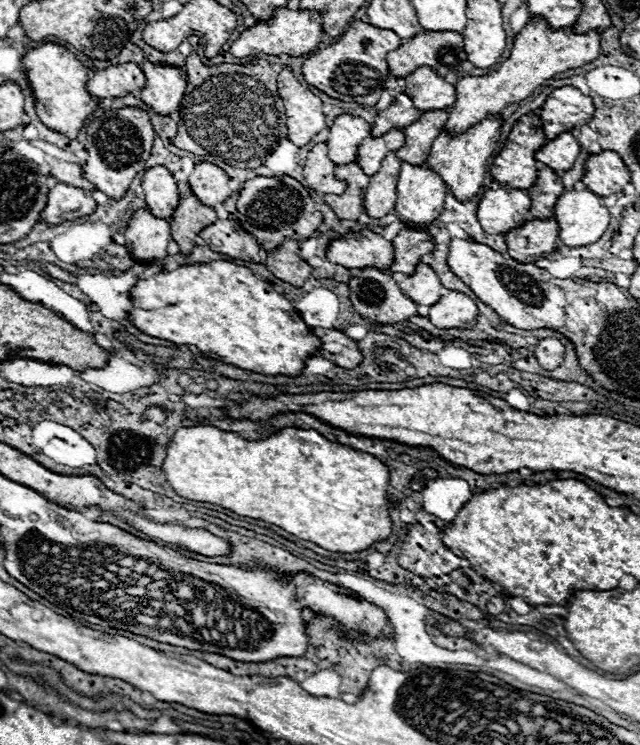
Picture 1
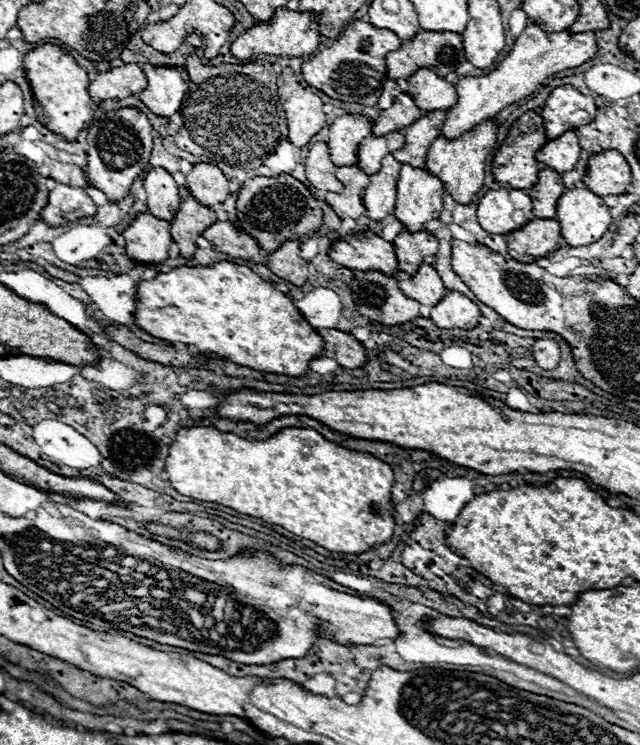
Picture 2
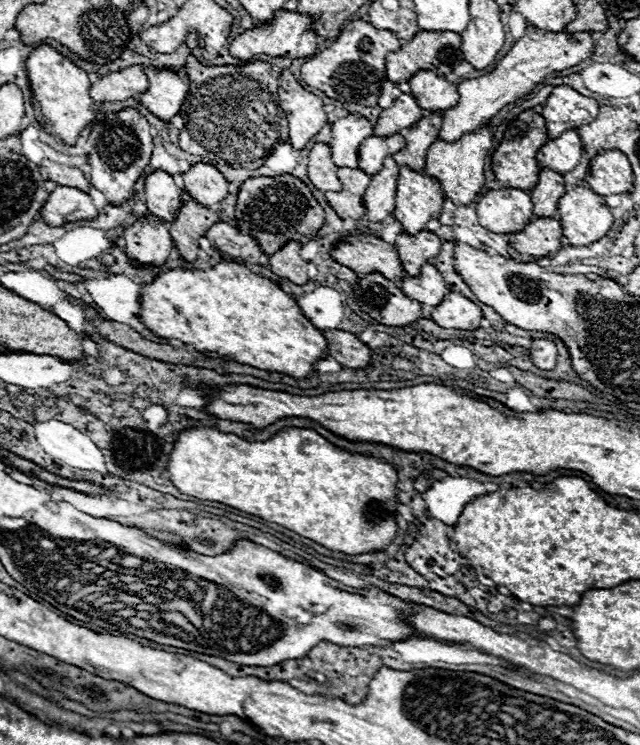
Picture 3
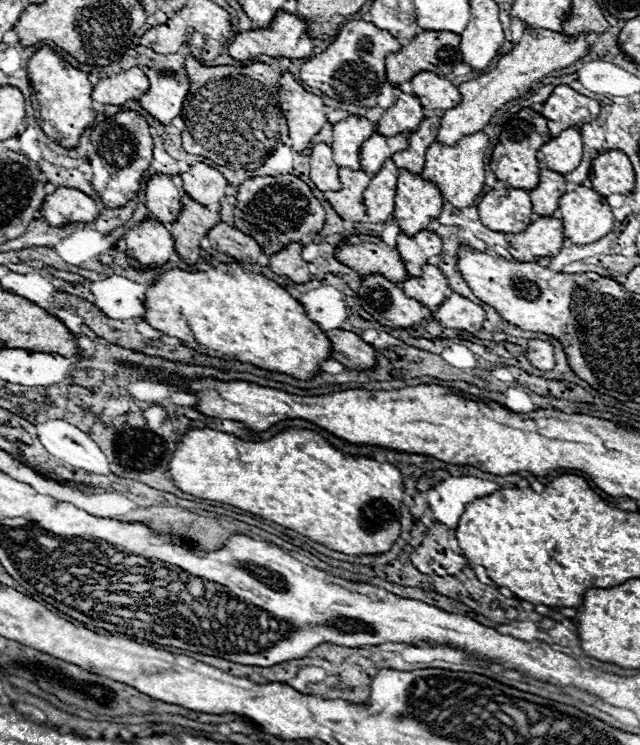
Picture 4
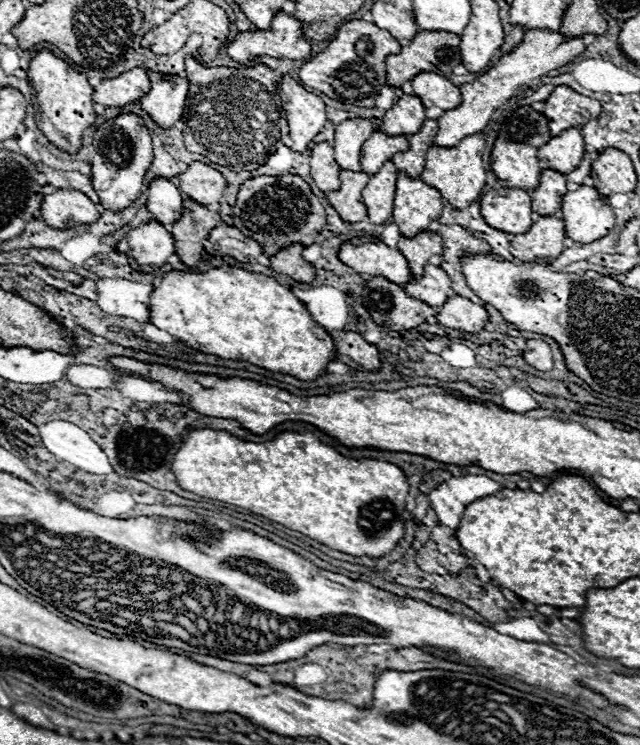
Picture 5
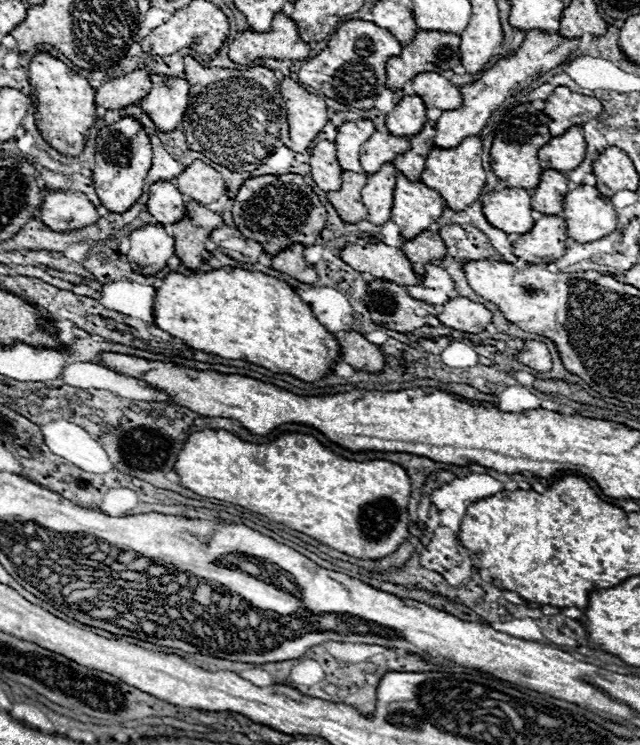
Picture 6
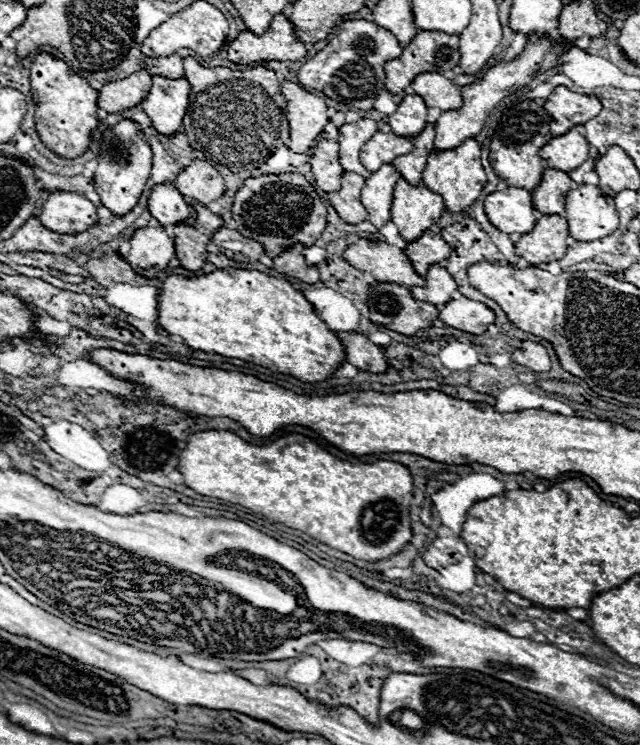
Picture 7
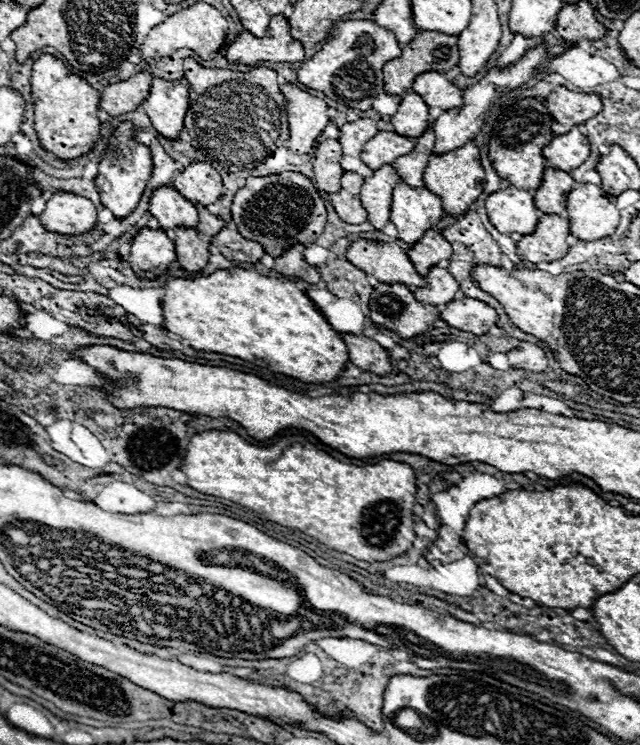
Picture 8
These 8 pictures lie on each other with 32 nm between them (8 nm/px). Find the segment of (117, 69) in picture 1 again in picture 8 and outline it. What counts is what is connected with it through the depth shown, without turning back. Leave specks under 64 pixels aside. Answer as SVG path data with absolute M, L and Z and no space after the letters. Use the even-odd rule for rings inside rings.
M140 72L136 76L130 76L128 80L116 82L116 84L108 84L102 90L98 106L100 106L100 110L108 112L110 116L120 116L124 112L132 112L150 94L150 86L152 86L152 74L148 74L148 72Z

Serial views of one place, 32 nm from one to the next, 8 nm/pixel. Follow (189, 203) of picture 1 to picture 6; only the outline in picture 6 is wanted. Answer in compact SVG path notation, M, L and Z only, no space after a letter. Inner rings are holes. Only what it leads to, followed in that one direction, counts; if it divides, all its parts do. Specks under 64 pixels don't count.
M188 200L184 206L188 214L172 226L172 236L176 242L176 256L180 258L180 262L186 268L196 270L206 256L204 242L208 240L210 232L224 222L220 214L210 212L206 206L194 200Z

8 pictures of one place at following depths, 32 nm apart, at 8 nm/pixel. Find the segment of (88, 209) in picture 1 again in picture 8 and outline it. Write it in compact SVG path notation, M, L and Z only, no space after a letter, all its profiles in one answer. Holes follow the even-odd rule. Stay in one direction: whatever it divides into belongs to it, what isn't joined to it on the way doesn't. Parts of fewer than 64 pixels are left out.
M56 192L46 202L44 212L38 216L44 228L64 234L88 232L96 224L96 206L78 194Z

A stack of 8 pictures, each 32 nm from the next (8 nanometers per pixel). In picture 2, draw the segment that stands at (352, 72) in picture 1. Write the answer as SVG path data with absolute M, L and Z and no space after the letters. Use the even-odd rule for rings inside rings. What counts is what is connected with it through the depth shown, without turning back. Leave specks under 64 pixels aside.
M354 20L344 28L340 38L330 48L312 54L302 64L302 78L330 98L342 102L358 102L364 106L376 106L382 86L388 80L386 54L398 50L400 44L402 40L394 32L374 28L372 24L362 20Z

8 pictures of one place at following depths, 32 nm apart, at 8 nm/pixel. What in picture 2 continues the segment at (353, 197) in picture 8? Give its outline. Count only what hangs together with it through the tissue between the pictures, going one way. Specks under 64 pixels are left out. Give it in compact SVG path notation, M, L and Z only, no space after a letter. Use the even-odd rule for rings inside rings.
M340 166L336 176L344 184L344 190L342 194L326 194L326 204L338 214L338 218L358 220L366 214L362 198L368 188L368 176L358 166Z

